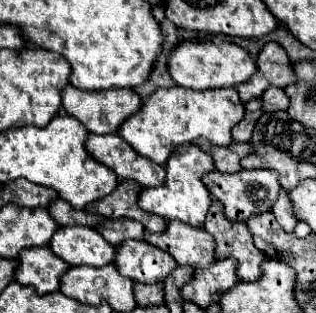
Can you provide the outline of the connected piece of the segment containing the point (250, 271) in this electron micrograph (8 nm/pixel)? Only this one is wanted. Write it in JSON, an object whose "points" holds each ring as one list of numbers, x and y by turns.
{"points":[[213,199,209,207,205,229,215,237,217,259,237,259,237,273,243,281,255,281,259,279,259,275,263,275,261,263,267,257,255,247,251,231,247,231,245,223,229,221,223,215,223,205,217,199]]}

